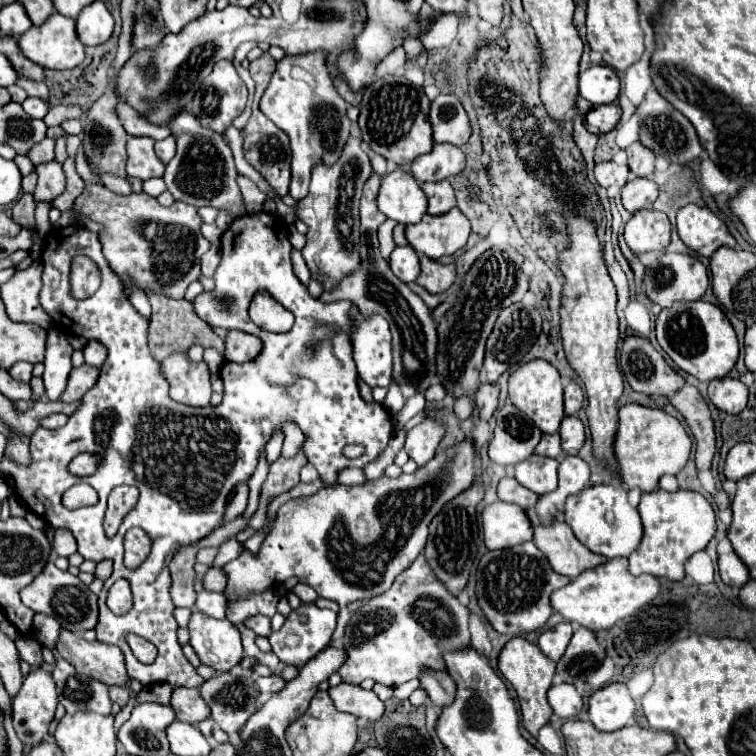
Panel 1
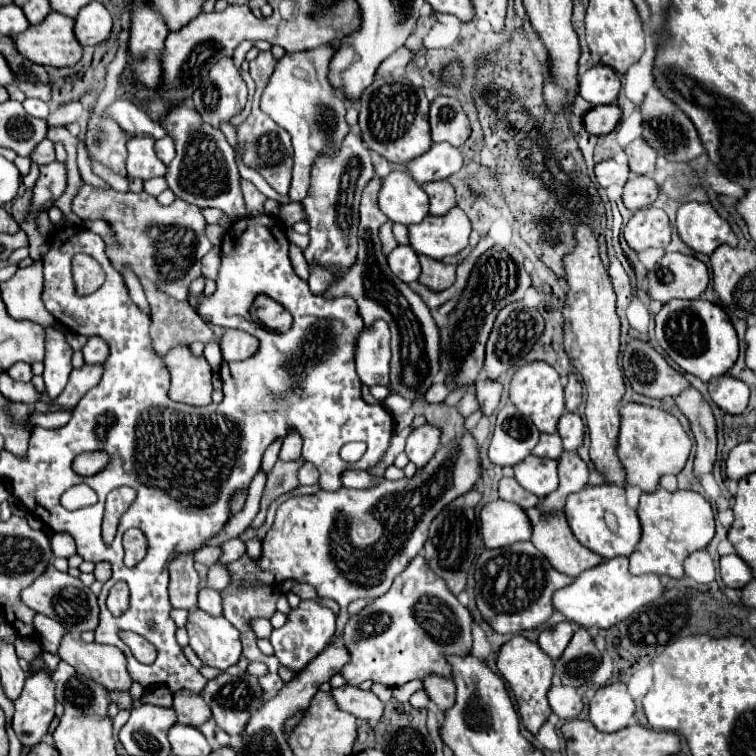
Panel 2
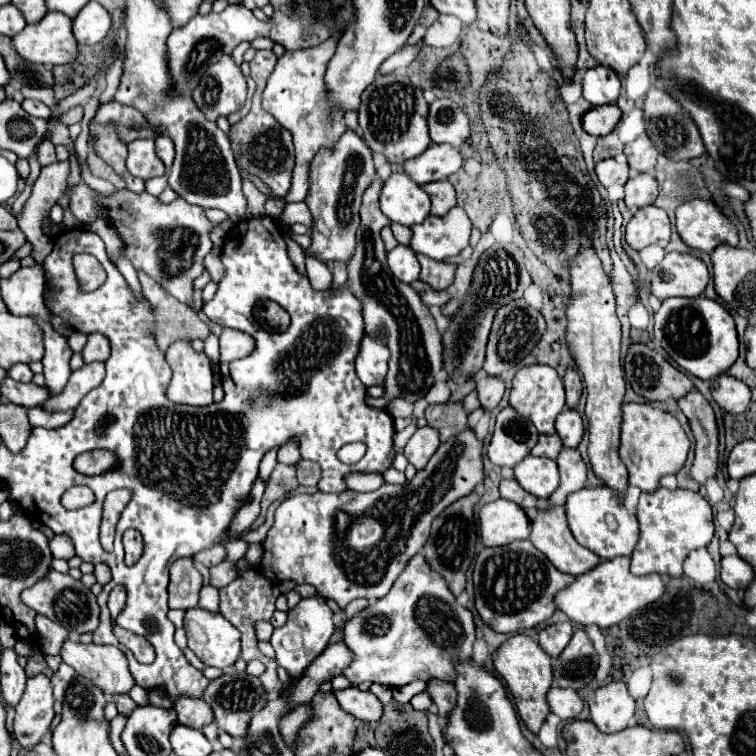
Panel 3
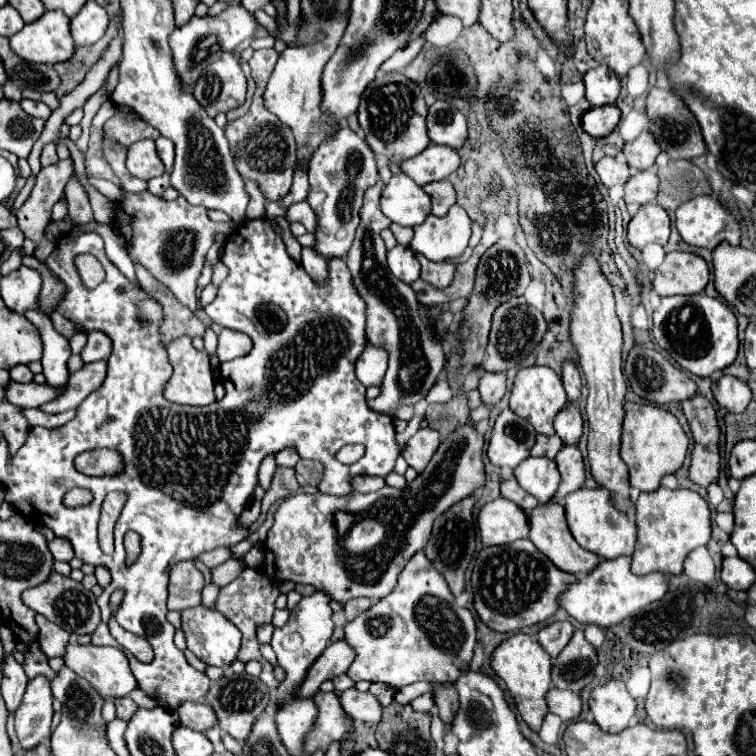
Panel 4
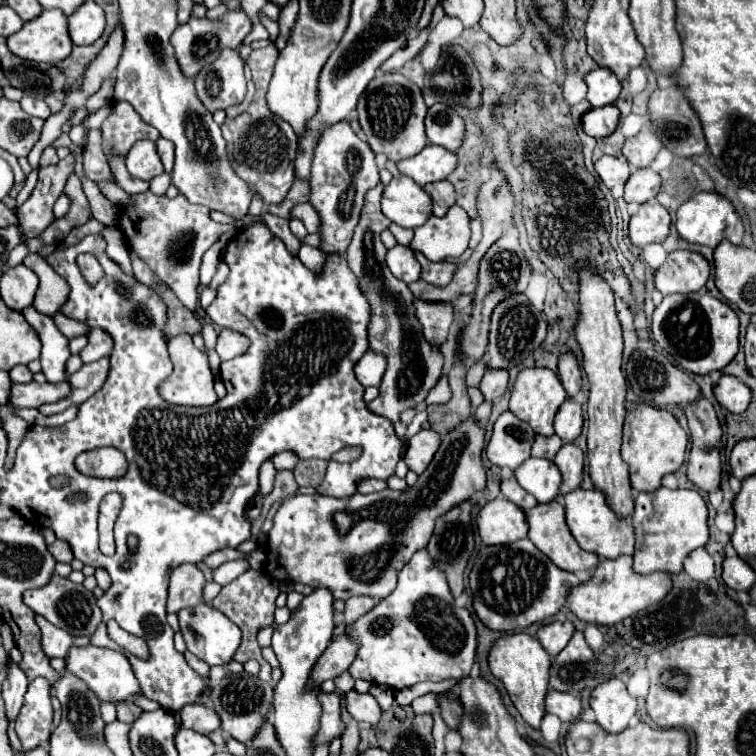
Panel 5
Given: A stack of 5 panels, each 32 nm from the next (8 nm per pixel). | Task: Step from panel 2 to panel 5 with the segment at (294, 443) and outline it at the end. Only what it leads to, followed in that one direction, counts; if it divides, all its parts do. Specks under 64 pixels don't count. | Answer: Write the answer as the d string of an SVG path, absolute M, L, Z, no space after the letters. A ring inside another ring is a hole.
M282 452L278 456L272 458L274 462L274 468L280 472L280 470L294 470L296 462L298 462L298 456L294 456L292 452Z

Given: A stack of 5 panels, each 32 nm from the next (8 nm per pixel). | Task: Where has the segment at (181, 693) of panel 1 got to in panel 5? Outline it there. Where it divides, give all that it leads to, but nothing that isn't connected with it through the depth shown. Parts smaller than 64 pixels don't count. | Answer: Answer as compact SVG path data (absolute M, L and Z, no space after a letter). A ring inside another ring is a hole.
M188 704L180 710L182 716L182 726L196 730L200 734L210 734L220 728L220 716L210 706L202 704Z

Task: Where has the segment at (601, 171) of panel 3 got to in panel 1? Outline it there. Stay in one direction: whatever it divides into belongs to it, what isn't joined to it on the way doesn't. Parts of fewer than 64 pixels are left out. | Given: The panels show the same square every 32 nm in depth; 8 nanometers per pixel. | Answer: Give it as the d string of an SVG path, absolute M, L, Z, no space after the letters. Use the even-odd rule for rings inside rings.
M600 162L596 164L596 180L600 186L604 186L607 190L608 197L613 200L617 197L622 188L628 182L628 166L620 166L616 162Z

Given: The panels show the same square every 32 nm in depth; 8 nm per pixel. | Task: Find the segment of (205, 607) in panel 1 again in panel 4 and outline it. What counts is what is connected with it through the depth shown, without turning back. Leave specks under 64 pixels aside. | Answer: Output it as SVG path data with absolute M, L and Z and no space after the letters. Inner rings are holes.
M208 583L202 590L202 604L208 606L208 608L214 608L214 600L218 596L220 588L213 583Z

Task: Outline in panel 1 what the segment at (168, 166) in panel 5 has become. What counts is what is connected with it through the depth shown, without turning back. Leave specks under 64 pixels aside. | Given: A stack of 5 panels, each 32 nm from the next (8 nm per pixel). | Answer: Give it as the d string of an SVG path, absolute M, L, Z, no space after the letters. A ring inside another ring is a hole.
M172 136L156 142L156 154L158 154L158 158L160 158L164 164L166 164L168 160L172 160L174 152L176 152L176 142L172 140Z

